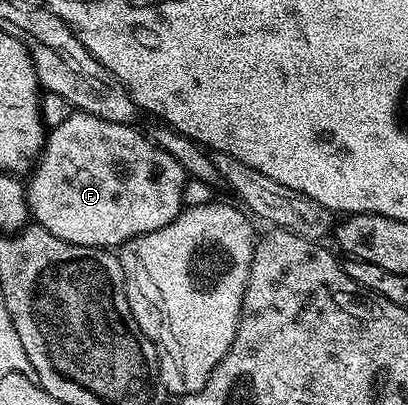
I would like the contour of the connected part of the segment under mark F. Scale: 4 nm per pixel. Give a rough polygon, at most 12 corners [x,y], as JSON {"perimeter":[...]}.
{"perimeter":[[72,111],[30,219],[115,250],[182,212],[188,175],[131,124]]}

